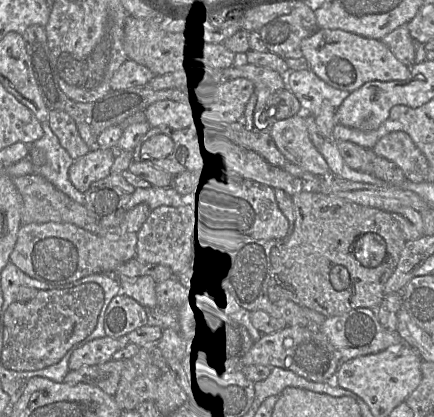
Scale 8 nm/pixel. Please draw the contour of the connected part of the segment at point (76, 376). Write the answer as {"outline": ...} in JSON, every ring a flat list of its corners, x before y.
{"outline":[[109,360,103,364,70,370,66,374,64,382,90,384,99,387,109,395,115,396,123,368,124,360]]}

